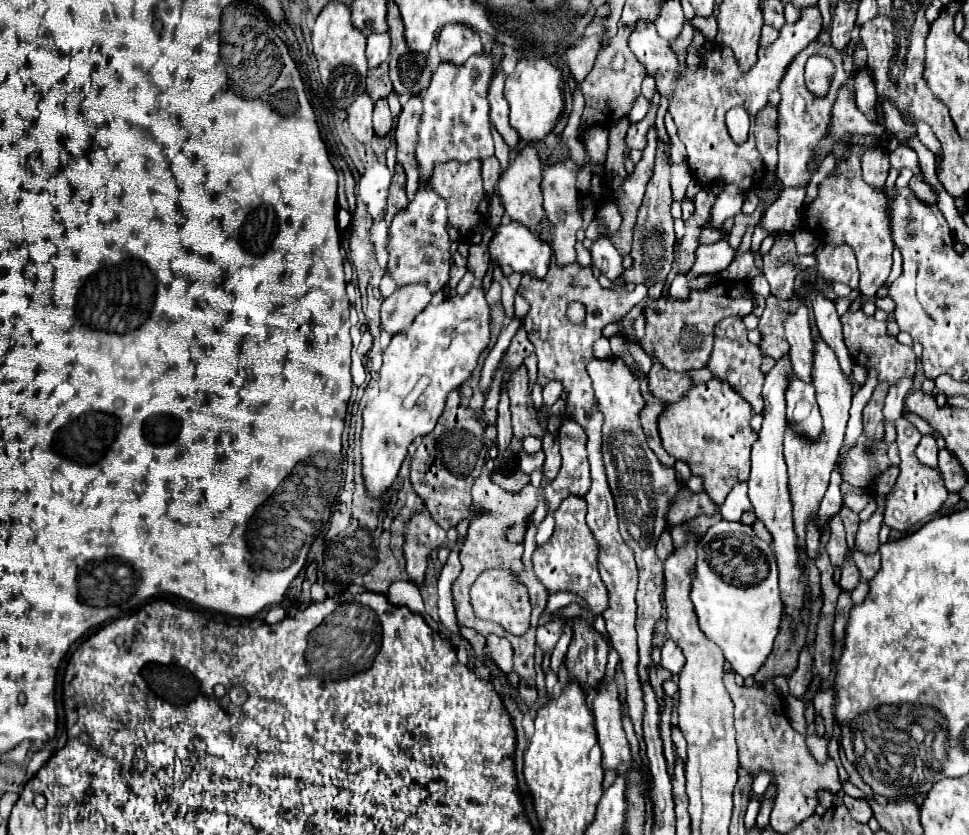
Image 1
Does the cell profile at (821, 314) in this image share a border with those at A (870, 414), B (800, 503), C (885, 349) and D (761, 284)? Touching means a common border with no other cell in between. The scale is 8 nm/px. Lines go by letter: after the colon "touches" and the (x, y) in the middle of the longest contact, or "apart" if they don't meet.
A: apart
B: touches (836, 356)
C: touches (844, 341)
D: apart

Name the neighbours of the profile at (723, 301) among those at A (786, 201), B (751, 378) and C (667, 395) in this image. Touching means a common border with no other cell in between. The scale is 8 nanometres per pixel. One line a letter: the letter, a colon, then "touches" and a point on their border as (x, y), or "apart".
A: apart
B: touches (713, 334)
C: touches (669, 368)

